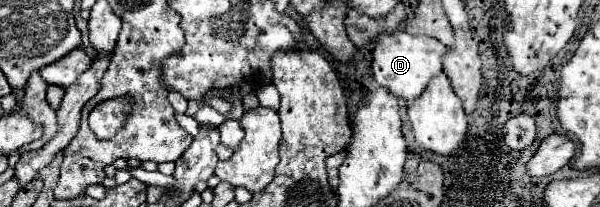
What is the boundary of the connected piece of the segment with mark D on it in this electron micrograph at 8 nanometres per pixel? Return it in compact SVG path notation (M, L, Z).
M397 30L393 34L381 34L375 40L373 50L373 76L375 80L387 88L393 96L403 98L407 102L417 100L421 92L429 86L429 80L437 76L437 72L443 72L443 58L447 54L447 48L429 36L411 36L403 30Z

